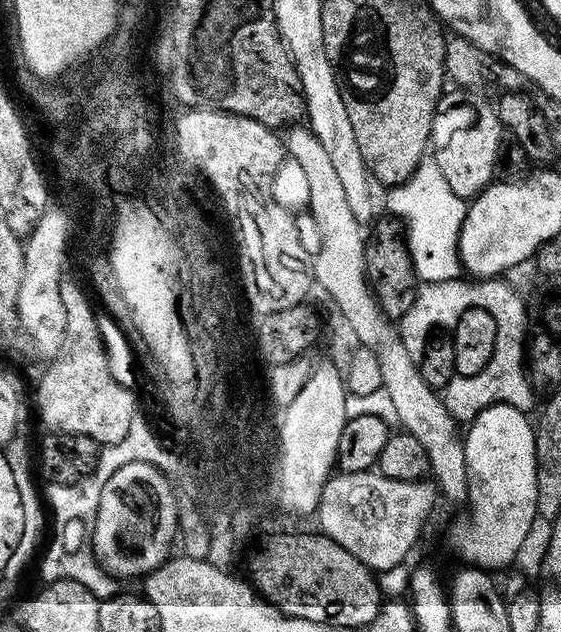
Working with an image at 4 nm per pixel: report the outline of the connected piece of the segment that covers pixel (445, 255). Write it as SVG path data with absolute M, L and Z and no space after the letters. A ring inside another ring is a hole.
M424 155L413 176L400 186L390 187L386 194L386 211L404 226L416 277L427 284L445 284L458 279L463 272L459 259L459 232L468 205L466 199L458 197L446 183L434 155Z

